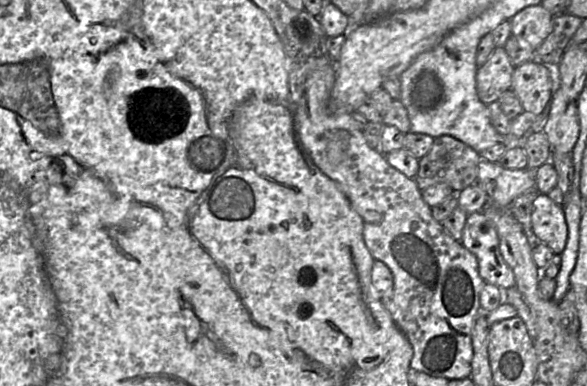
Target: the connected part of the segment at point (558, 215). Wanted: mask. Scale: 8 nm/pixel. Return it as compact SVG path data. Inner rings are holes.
M539 193L533 202L531 229L554 254L560 255L569 241L569 231L561 205Z

